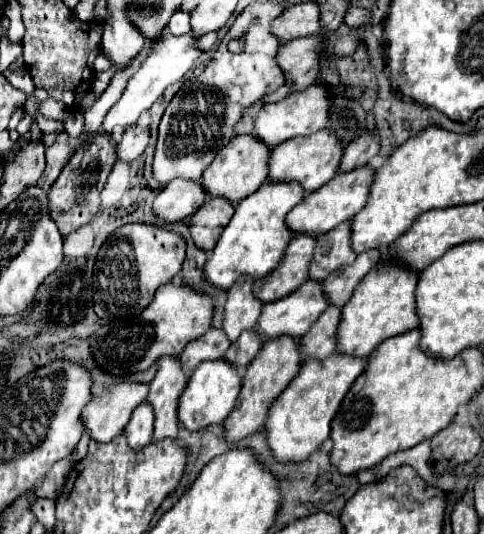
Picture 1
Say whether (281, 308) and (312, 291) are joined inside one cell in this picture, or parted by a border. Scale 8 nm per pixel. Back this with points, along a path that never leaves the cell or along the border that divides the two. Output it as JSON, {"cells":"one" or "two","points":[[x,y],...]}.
{"cells":"one","points":[[293,302]]}

